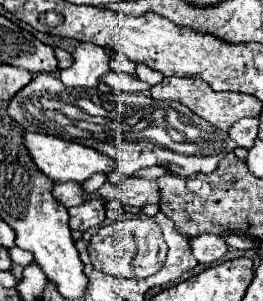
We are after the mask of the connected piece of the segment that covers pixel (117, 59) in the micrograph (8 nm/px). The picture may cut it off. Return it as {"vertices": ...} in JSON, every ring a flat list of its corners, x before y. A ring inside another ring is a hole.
{"vertices":[[112,51,110,57,112,57,112,71,128,73,128,75,136,77,136,63,132,63,126,55,122,55,120,51]]}

